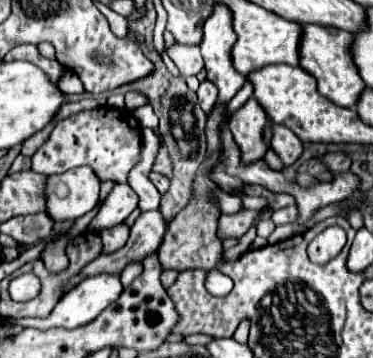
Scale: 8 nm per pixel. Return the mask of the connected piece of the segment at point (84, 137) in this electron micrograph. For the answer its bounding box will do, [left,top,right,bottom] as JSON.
[33,106,141,182]

